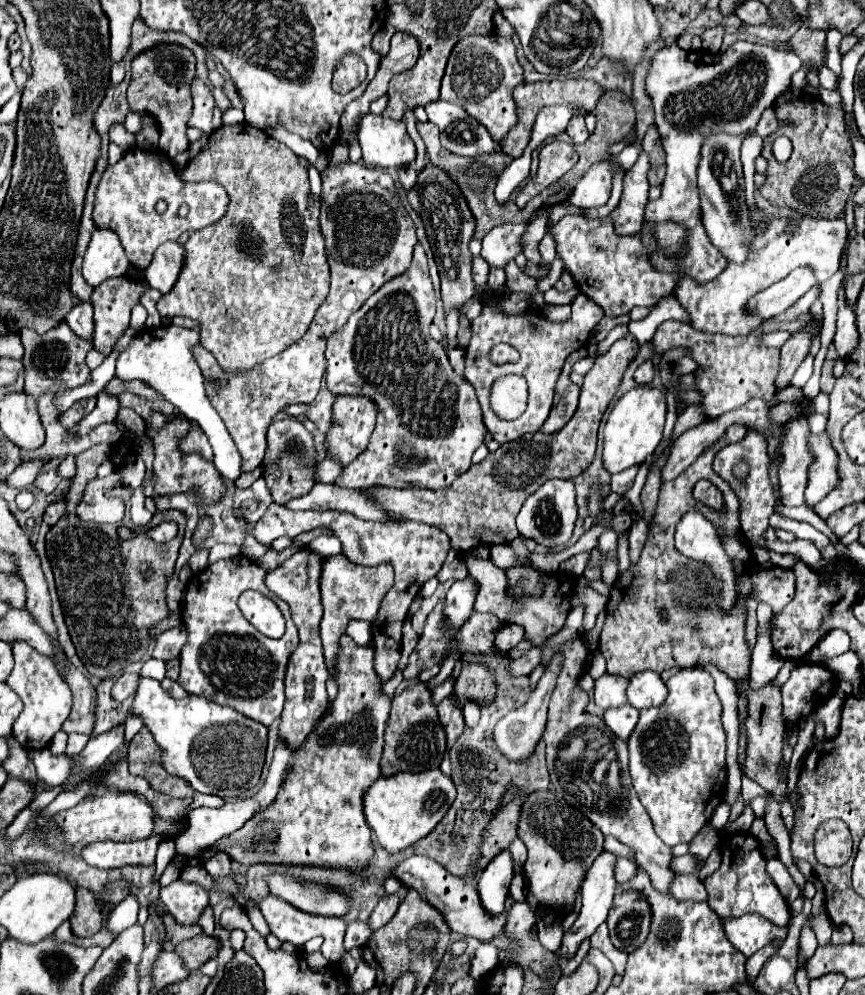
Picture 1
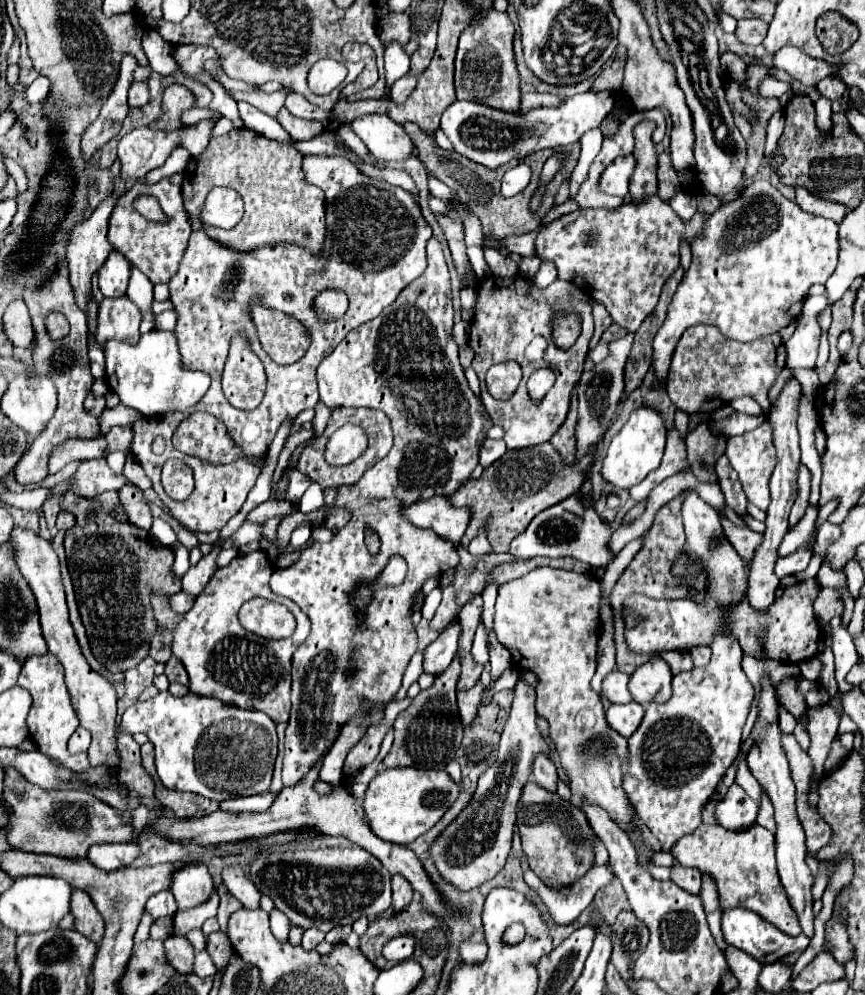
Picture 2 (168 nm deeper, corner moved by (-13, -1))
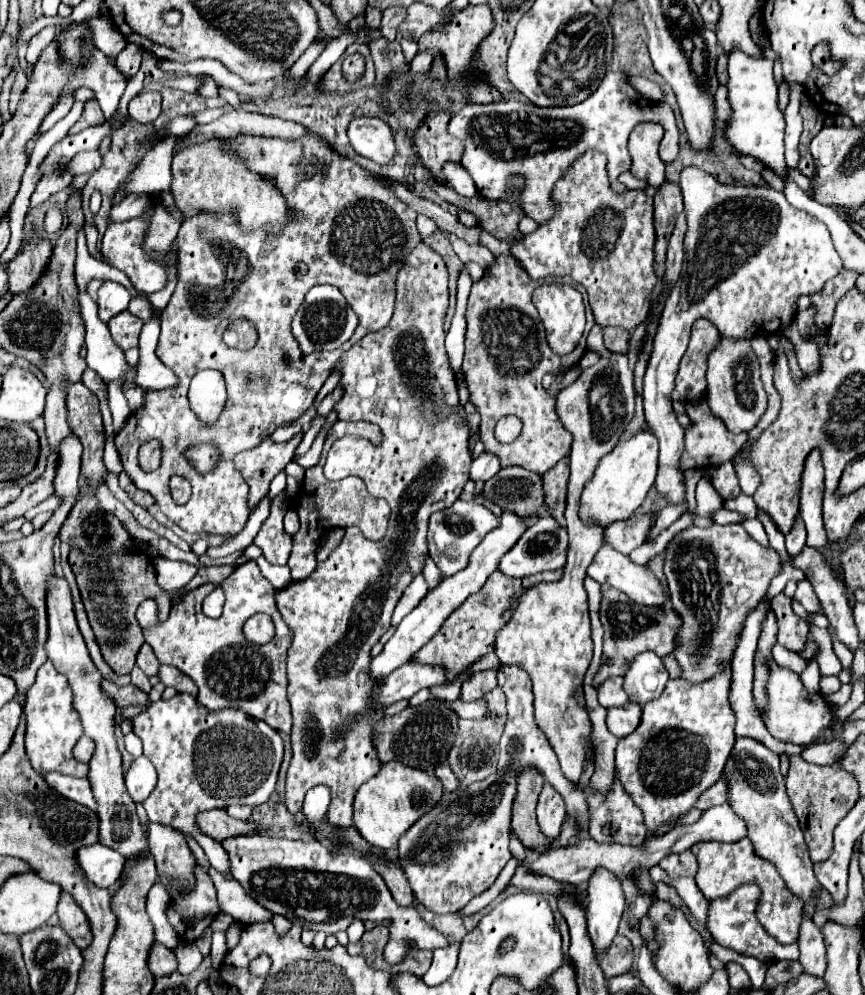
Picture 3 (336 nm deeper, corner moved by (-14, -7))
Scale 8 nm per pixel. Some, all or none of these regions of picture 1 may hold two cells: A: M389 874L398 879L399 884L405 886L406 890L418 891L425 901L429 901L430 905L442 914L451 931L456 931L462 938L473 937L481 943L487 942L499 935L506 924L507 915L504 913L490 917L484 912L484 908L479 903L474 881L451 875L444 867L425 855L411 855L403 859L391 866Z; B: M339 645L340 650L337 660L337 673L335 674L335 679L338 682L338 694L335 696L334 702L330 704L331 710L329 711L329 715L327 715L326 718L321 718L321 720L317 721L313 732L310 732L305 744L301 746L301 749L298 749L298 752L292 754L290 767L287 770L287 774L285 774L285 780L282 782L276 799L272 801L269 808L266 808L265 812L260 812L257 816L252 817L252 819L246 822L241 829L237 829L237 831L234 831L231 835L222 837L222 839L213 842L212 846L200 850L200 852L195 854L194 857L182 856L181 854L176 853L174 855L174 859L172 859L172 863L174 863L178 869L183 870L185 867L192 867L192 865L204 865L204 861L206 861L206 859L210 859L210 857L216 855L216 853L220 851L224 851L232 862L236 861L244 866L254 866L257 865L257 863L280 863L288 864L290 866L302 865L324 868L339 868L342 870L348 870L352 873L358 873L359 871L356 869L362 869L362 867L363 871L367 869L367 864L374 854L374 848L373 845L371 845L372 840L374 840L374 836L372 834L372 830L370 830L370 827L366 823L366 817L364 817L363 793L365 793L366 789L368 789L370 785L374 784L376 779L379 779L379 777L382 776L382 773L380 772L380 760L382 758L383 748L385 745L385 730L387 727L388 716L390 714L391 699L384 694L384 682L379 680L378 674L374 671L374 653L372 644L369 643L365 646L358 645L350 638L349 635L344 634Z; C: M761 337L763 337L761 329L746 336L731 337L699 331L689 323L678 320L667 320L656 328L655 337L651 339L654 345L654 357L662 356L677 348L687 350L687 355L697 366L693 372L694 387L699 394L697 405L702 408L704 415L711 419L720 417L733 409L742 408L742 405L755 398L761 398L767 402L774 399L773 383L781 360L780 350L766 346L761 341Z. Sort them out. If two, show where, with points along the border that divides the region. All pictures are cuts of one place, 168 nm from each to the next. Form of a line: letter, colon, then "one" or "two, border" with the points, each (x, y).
A: one
B: one
C: one

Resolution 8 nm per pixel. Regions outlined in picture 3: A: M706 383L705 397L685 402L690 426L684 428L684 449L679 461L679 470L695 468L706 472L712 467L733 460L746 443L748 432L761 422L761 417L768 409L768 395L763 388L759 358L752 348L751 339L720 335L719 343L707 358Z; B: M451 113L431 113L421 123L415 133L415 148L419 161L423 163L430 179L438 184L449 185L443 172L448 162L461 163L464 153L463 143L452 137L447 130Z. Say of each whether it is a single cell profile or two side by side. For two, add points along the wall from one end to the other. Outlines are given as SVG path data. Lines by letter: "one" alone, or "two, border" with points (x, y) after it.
A: two, border (705, 397), (711, 413), (731, 431), (744, 431), (747, 433)
B: one

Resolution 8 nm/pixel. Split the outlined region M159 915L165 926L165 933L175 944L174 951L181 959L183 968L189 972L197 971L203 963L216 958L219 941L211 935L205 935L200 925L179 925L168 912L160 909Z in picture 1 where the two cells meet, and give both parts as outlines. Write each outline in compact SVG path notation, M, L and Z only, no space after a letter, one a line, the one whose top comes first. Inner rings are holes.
M159 909L159 915L165 926L165 933L169 935L174 944L182 942L183 940L193 939L203 933L203 929L198 924L189 926L179 925L176 920L163 910Z
M202 933L193 939L178 942L174 951L181 959L183 968L192 972L199 970L209 959L216 958L219 947L219 941L215 937Z

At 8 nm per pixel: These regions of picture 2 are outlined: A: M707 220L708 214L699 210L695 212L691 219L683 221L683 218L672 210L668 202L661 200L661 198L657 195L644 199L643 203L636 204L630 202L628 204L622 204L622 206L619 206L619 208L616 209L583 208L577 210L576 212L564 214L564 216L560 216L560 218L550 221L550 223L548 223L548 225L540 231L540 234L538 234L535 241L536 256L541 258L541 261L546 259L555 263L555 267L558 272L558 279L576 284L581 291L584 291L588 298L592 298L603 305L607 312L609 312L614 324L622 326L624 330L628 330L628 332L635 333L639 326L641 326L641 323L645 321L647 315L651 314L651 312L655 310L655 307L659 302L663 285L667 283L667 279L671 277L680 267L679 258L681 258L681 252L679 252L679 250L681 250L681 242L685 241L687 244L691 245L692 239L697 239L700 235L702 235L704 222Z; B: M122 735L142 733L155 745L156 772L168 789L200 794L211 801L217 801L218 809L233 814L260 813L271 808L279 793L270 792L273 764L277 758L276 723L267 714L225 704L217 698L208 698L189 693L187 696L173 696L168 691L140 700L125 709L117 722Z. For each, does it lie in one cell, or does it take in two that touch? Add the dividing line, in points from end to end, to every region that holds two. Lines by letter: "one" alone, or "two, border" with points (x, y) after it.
A: one
B: two, border (269, 791), (227, 798), (218, 803)

